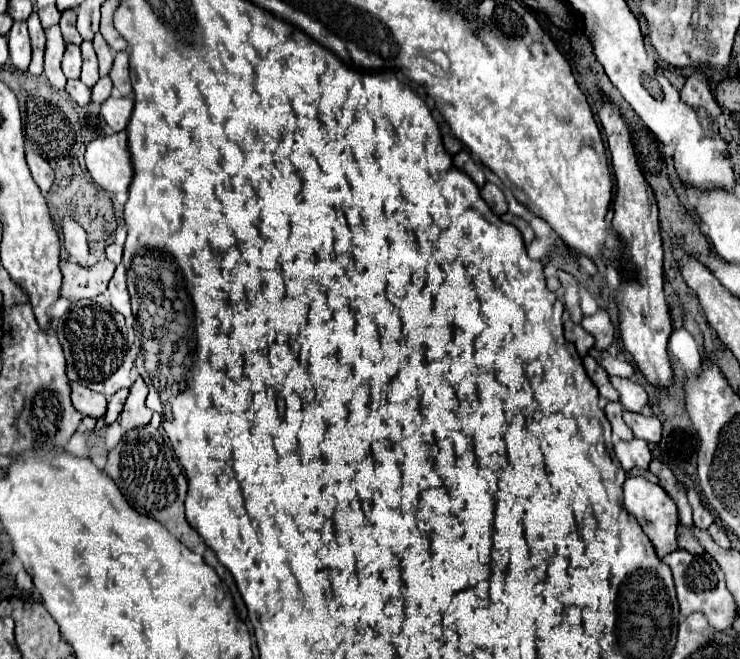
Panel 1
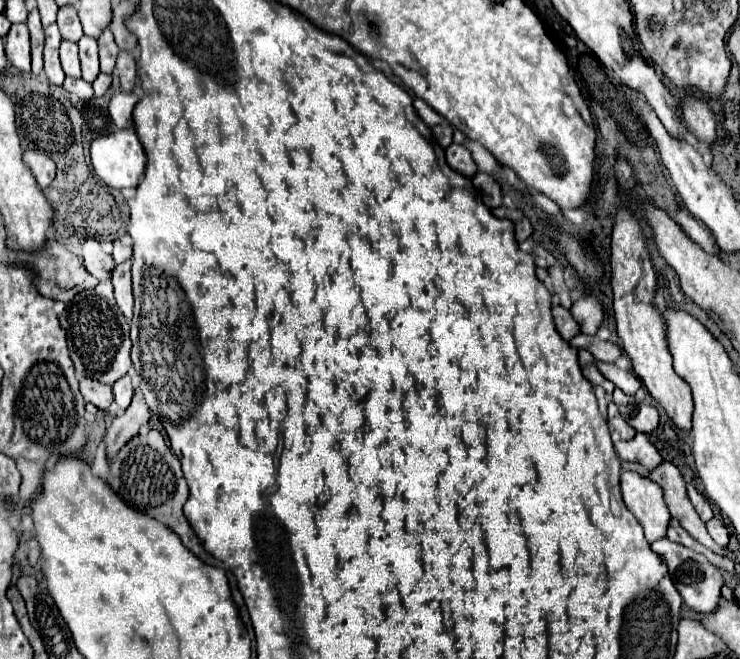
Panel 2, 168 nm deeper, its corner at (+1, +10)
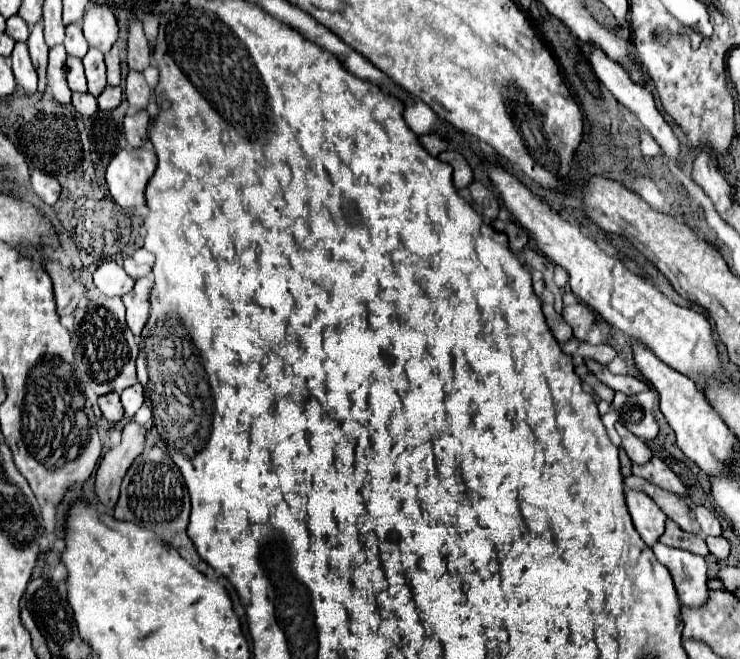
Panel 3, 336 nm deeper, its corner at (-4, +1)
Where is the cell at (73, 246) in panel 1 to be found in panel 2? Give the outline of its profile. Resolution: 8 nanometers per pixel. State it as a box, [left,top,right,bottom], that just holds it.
[83,238,115,280]

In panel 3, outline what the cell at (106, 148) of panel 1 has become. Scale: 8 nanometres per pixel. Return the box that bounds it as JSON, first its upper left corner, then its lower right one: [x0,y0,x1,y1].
[106,147,156,209]

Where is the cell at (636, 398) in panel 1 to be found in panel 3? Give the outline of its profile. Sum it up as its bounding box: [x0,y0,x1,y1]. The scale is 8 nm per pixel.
[586,361,648,395]

